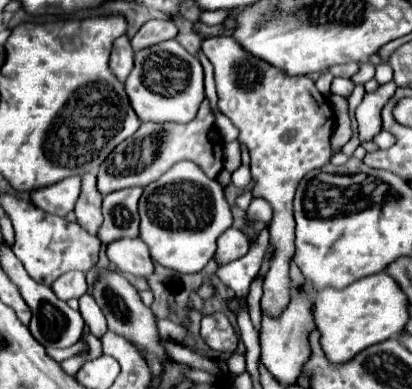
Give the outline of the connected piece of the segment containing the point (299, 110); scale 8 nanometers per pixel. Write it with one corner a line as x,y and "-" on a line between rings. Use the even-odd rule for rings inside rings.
228,36
224,38
208,38
202,42
202,50
214,64
216,76
216,92
218,92
218,110
230,118
230,122
238,128
238,140
244,142
250,150
250,168
254,180
254,196
264,196
272,208
274,218
270,222
270,242
274,246
274,256
270,270
264,280
264,296
262,310
278,316
288,300
290,300
290,276
288,276
288,260
294,254
294,210
292,200
300,180
314,168
330,162
330,134
332,134
332,108
330,102
316,90
314,80
308,76
288,76
276,66
270,66
266,60
250,54
238,40

